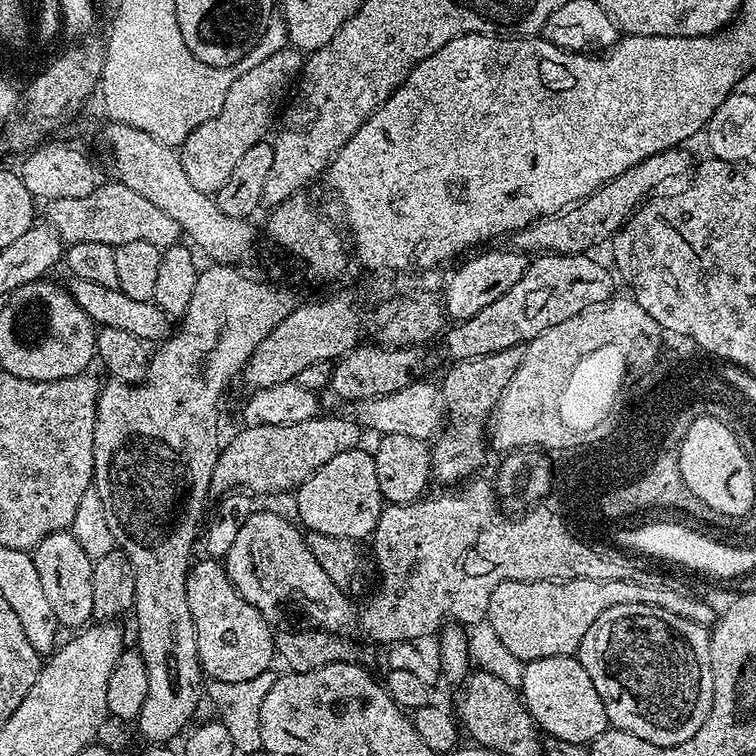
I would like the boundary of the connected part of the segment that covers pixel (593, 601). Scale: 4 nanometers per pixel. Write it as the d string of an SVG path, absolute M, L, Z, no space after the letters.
M582 578L581 580L561 580L559 582L502 582L494 590L490 598L490 606L486 623L494 626L494 634L502 638L502 646L510 650L518 659L525 662L537 660L543 656L570 656L579 653L582 638L586 638L586 630L602 618L610 606L622 606L623 604L645 604L654 606L662 610L670 610L670 614L678 614L682 618L692 620L695 624L705 626L715 625L718 619L717 609L712 609L704 600L695 600L692 596L687 596L684 592L679 592L676 588L667 588L667 583L650 584L648 586L634 586L632 581L622 582L621 580L591 580Z

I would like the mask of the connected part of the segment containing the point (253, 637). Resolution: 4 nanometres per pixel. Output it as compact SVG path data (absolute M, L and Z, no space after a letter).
M204 558L201 564L193 563L188 574L188 605L194 618L196 645L200 667L205 677L222 682L246 682L258 678L258 674L269 671L274 661L274 632L268 629L264 616L252 605L251 599L237 592L223 563L212 558Z

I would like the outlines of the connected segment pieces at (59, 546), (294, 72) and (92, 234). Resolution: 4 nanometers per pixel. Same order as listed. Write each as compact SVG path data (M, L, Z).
M71 531L55 532L46 538L32 552L34 566L38 566L38 579L42 581L42 591L54 610L54 618L61 629L72 628L79 630L93 619L94 586L92 585L92 559L86 554L78 542L73 538Z
M291 46L276 51L261 65L254 66L241 78L235 79L219 114L196 127L184 139L178 155L187 180L195 189L214 194L230 178L231 171L247 150L267 135L265 132L272 122L272 116L279 113L303 72L303 61L303 53Z
M119 182L112 184L101 183L94 190L94 194L86 194L86 198L58 198L57 200L47 201L42 208L42 216L46 219L47 227L53 229L57 236L65 245L77 244L78 242L102 242L103 244L125 244L126 242L150 242L157 246L167 246L177 243L181 239L182 233L178 222L170 218L170 214L162 214L154 202L146 202L142 194L134 194L130 186Z

